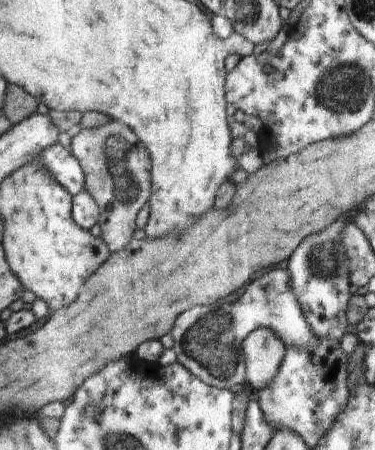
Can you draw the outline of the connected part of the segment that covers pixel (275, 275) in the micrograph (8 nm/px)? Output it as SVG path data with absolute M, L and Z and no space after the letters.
M280 265L276 269L266 271L262 277L254 279L250 287L246 287L244 295L232 303L222 303L218 309L214 303L184 311L170 331L174 340L172 349L177 355L177 361L200 381L224 390L240 387L240 383L246 384L241 343L256 328L267 327L286 346L302 346L306 350L311 350L316 345L318 337L306 323L301 305L295 293L292 293L289 279L284 265Z

